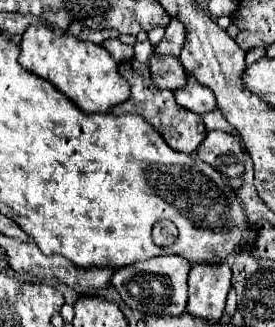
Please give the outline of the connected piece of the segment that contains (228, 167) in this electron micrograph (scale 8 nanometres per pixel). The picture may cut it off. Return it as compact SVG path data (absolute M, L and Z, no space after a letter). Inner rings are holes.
M210 130L198 146L196 156L206 164L216 166L222 176L236 178L244 172L244 154L240 142L232 134Z

